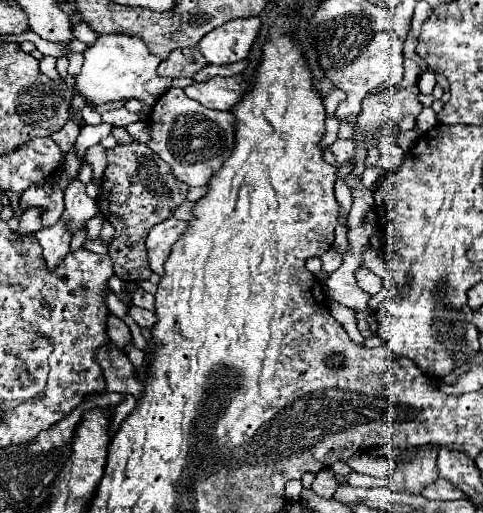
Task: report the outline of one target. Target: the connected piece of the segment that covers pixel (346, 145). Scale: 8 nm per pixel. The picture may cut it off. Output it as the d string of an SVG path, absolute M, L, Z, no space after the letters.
M337 139L329 149L335 153L337 163L341 163L341 161L347 161L355 155L355 145L357 145L355 139Z

